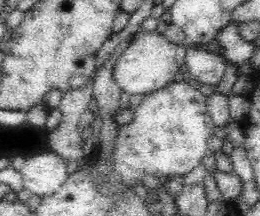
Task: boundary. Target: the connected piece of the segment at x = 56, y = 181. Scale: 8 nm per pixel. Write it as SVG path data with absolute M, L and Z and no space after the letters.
M52 151L41 152L41 155L30 153L20 172L24 189L29 190L39 199L59 191L69 175L65 160Z

